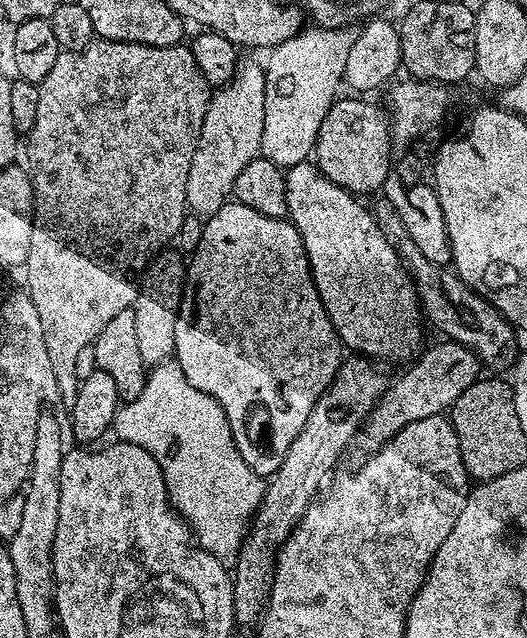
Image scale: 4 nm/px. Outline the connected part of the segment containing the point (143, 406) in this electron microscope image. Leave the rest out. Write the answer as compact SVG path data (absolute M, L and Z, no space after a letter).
M171 359L153 366L147 372L144 391L140 391L140 395L136 395L136 399L125 402L119 408L118 414L114 417L112 433L117 440L127 441L136 447L144 447L144 451L148 451L148 455L152 455L152 459L156 459L156 463L160 463L160 471L164 475L164 483L170 496L170 503L174 506L175 513L179 517L183 517L186 524L190 526L195 542L201 548L207 549L212 555L223 559L233 558L237 554L238 548L242 546L243 541L246 540L248 526L260 507L262 497L266 493L267 482L260 475L256 475L256 471L252 471L252 467L248 467L248 463L244 463L244 459L240 459L240 451L236 447L232 427L228 423L228 415L224 415L224 407L220 407L220 403L216 403L216 399L212 399L212 395L206 395L204 391L196 391L196 387L192 387L192 383L188 383L184 371L180 371L177 361Z

